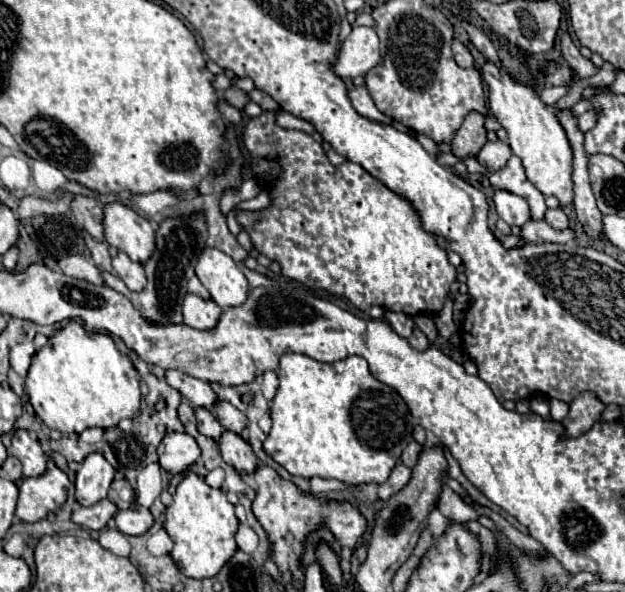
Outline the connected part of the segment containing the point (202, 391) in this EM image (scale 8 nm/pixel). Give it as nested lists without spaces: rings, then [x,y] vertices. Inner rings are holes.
[[[167,371],[167,383],[171,387],[175,387],[185,399],[189,399],[189,403],[193,407],[213,409],[213,405],[219,401],[217,393],[211,389],[211,385],[207,381],[189,377],[181,371]]]

